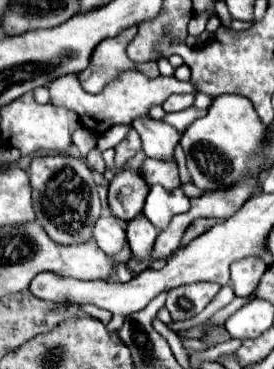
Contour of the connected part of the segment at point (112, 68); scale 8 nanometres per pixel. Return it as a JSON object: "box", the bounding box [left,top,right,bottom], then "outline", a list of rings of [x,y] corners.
{"box":[79,26,159,92],"outline":[[[137,26],[129,28],[129,34],[121,32],[115,38],[103,40],[95,48],[89,68],[85,72],[81,72],[81,76],[79,76],[79,80],[81,80],[85,90],[101,92],[105,88],[105,84],[109,84],[109,80],[113,80],[115,76],[119,76],[121,72],[131,70],[131,68],[143,72],[149,78],[157,78],[159,76],[157,64],[153,60],[137,64],[137,62],[127,58],[125,50],[127,50],[127,44],[135,38],[135,34],[137,34]]]}

